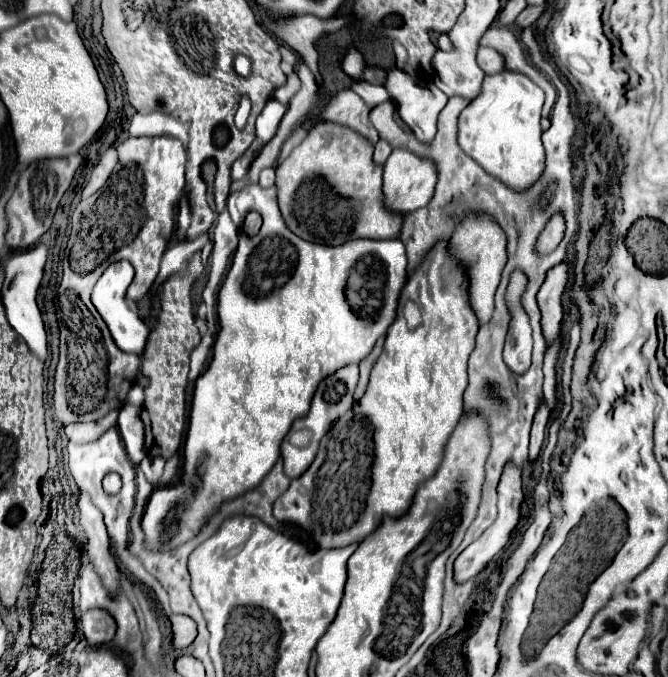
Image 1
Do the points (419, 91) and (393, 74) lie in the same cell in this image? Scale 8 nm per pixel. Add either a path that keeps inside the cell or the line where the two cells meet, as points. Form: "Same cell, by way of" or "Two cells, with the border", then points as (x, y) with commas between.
Same cell, by way of (416, 91)

